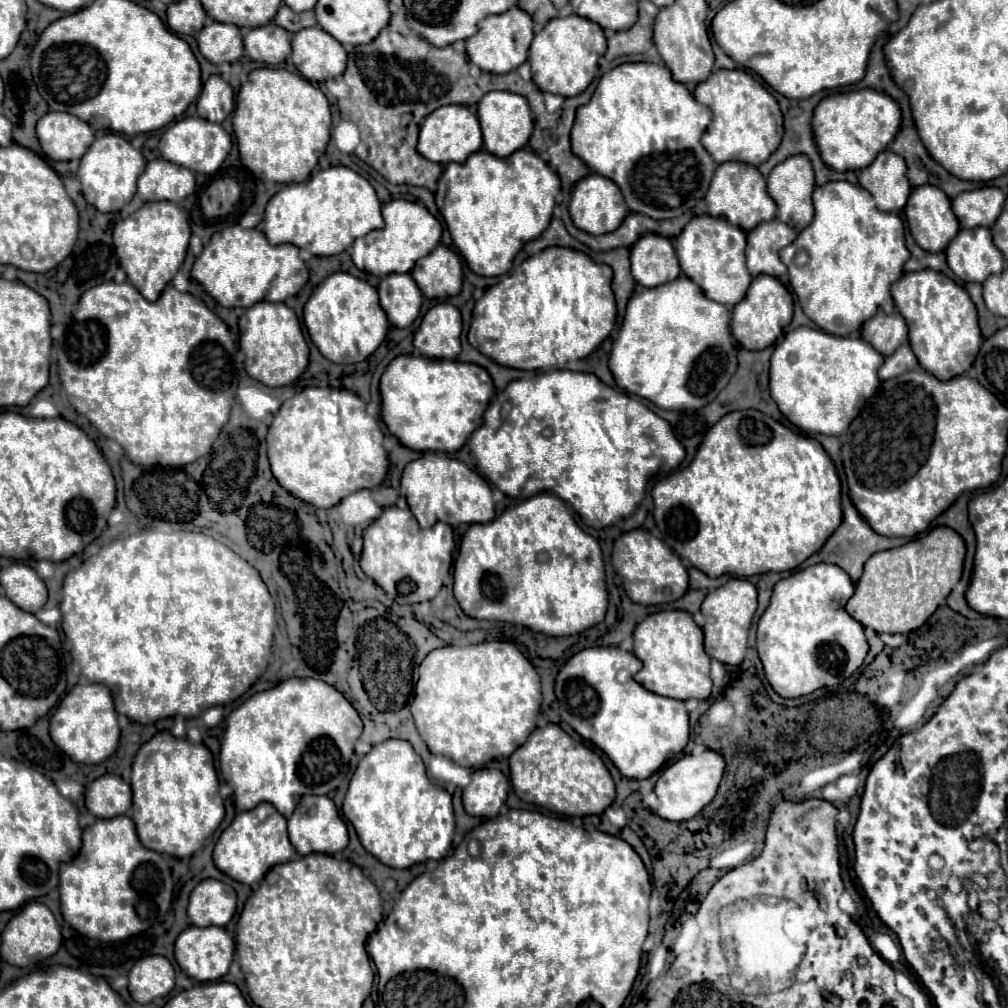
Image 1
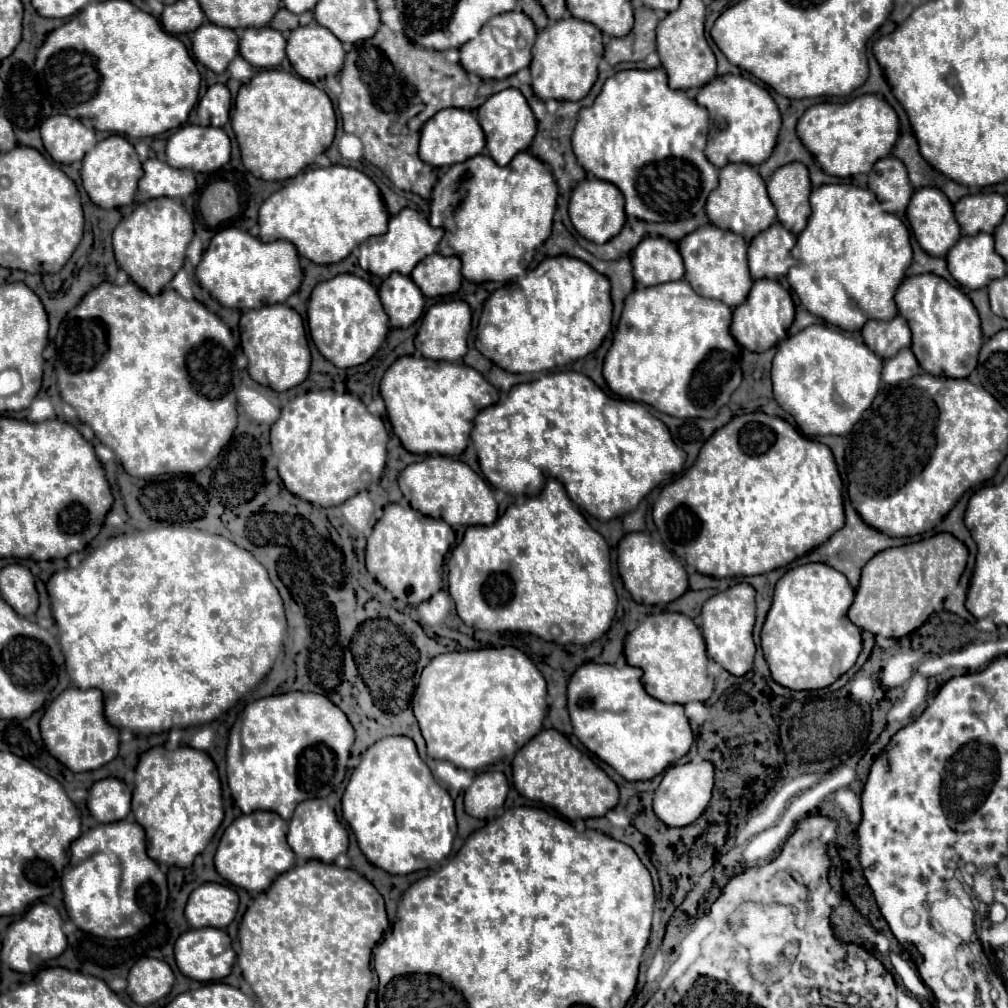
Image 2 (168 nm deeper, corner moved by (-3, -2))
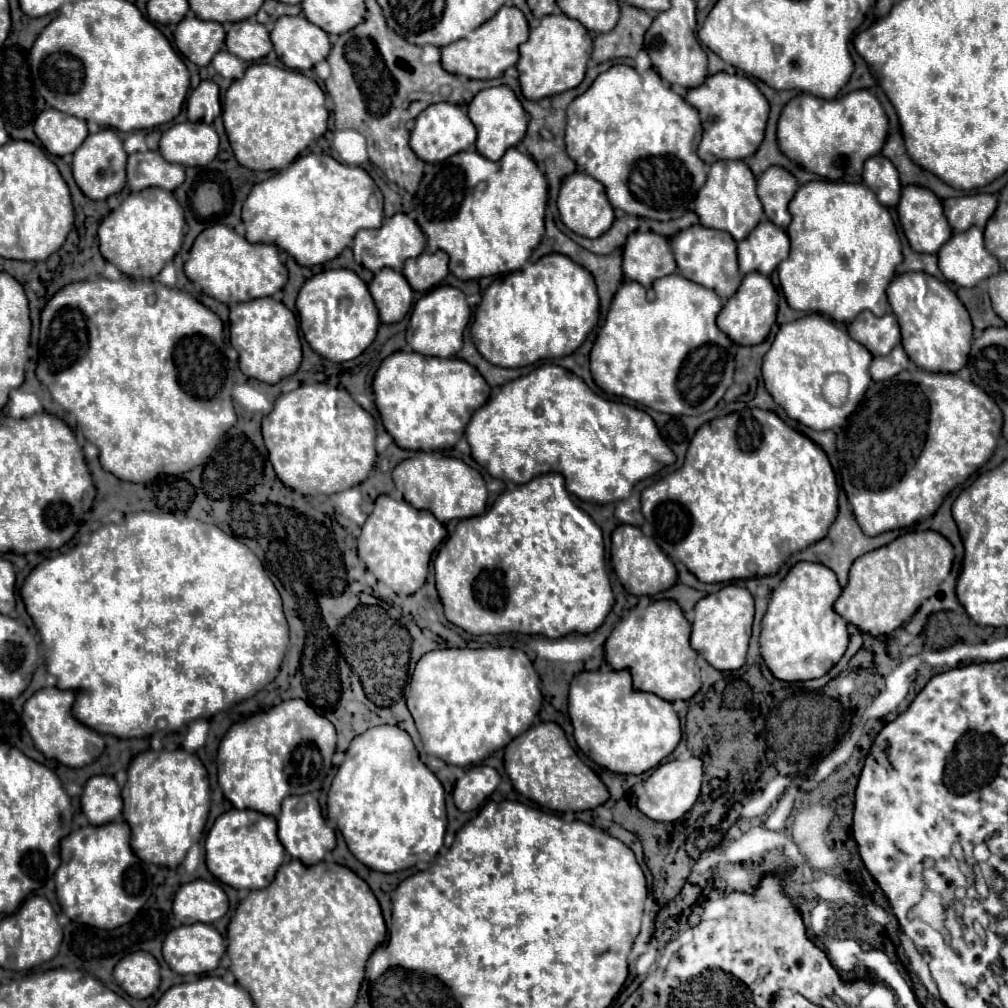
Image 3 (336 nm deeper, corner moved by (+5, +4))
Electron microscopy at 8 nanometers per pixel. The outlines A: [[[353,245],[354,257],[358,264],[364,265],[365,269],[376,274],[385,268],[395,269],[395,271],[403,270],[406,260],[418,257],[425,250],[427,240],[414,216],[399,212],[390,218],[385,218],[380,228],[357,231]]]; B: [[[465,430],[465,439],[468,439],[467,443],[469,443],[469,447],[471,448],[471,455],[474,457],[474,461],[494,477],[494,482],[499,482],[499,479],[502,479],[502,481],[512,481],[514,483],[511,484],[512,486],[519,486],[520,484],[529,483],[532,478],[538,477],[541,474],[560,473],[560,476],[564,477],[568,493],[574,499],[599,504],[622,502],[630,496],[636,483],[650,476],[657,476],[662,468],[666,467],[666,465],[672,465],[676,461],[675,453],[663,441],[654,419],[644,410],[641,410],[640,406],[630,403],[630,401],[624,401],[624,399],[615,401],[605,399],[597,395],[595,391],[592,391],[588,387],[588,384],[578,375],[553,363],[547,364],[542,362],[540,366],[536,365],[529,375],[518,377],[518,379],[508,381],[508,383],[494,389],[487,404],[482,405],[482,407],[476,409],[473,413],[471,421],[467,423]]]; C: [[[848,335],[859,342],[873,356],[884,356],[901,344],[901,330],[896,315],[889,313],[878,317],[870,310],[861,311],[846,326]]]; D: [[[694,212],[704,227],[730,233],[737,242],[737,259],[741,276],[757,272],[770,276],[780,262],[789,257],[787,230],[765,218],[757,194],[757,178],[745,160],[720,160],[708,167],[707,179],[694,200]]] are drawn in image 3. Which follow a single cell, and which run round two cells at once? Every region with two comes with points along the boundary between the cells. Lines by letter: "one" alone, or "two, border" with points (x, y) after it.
A: one
B: one
C: one
D: two, border (764, 217), (751, 231), (737, 242)

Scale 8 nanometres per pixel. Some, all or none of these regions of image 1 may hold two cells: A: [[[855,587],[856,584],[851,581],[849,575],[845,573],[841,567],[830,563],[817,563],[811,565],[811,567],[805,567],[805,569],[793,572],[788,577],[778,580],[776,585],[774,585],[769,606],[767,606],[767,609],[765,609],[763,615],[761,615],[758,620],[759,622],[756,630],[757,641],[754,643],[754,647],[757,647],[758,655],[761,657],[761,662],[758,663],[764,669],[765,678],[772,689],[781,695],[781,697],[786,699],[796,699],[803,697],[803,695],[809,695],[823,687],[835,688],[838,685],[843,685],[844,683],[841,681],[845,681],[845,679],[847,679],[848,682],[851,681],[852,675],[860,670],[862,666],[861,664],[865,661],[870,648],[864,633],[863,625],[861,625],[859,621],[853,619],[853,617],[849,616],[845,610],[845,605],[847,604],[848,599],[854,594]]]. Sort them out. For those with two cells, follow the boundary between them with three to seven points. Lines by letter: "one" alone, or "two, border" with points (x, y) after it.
A: one

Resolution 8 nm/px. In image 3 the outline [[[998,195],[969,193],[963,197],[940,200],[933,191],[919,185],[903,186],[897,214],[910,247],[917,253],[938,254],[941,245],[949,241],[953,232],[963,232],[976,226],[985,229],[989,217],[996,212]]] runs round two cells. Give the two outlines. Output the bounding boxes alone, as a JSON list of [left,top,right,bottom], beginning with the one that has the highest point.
[[897,186,953,254],[944,192,997,232]]

